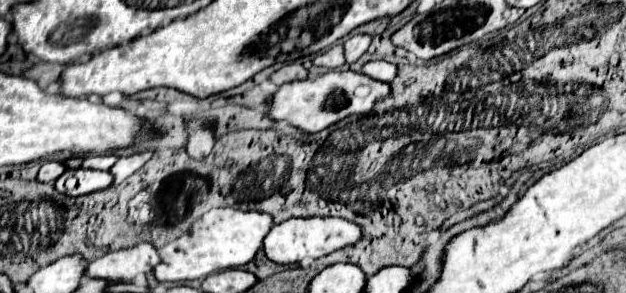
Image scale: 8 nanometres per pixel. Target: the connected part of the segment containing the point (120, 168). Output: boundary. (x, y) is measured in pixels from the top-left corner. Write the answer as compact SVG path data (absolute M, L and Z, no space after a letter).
M154 148L152 150L144 150L144 152L136 152L128 158L122 160L122 156L118 158L118 162L112 166L112 174L114 174L114 184L122 184L128 176L132 176L136 170L140 170L154 154Z

